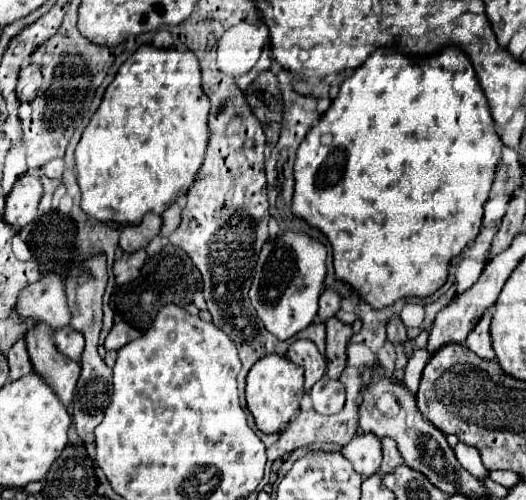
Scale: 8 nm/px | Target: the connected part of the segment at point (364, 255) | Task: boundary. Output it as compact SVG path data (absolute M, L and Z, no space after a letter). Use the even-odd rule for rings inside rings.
M396 45L390 47L378 47L364 65L360 65L340 87L338 97L332 101L332 107L320 117L318 125L310 129L308 137L300 143L300 149L296 153L294 163L294 199L292 199L292 213L296 217L306 219L310 225L318 227L332 245L334 255L334 271L336 277L350 283L364 301L368 301L374 309L382 309L386 305L392 305L398 299L404 297L428 297L436 289L440 289L448 277L448 265L450 261L462 253L462 249L468 245L468 241L476 239L482 227L484 217L484 203L488 201L488 193L494 181L494 171L500 161L504 143L500 135L494 129L494 119L490 115L490 107L486 101L486 95L482 93L482 87L476 79L474 67L470 59L464 55L458 45L446 45L434 55L408 55L402 53ZM332 133L332 143L324 145L322 135Z

